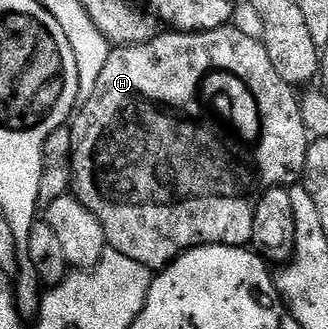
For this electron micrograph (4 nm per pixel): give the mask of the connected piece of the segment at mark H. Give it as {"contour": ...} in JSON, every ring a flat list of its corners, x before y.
{"contour":[[231,24,224,28,216,28,212,32,195,34,162,32,166,34,159,33,135,46,111,49,92,96,73,115,70,126,72,152,68,163,73,197,78,198,80,204,84,204,84,208,88,208,92,216,96,216,96,220,100,220,100,228,104,228,109,249,128,256,128,260,136,260,136,264,146,267,151,272,161,271,187,250,195,250,197,246,249,247,254,240,252,224,262,194,271,190,273,186,289,187,305,175,306,157,312,139,304,128,304,120,300,120,299,95,295,87,289,86,280,78,261,41,255,35,253,38,236,27,237,25]]}

